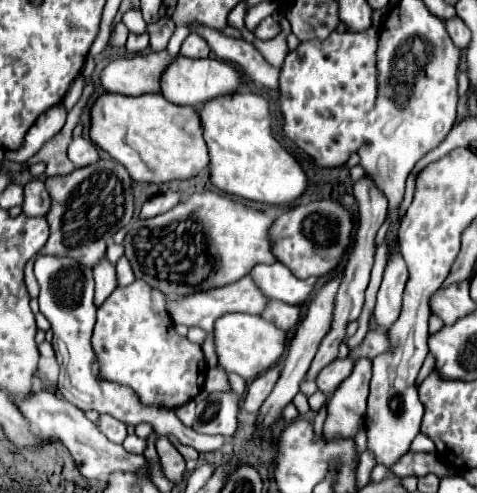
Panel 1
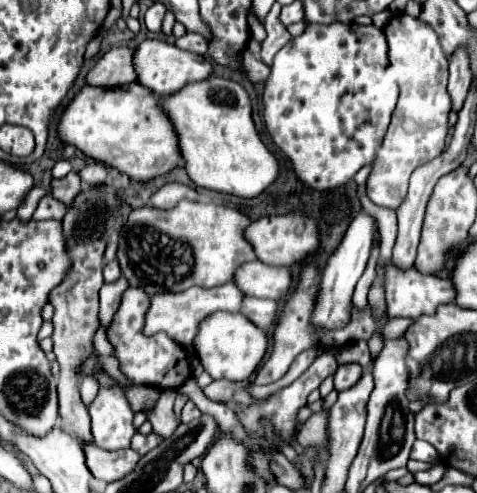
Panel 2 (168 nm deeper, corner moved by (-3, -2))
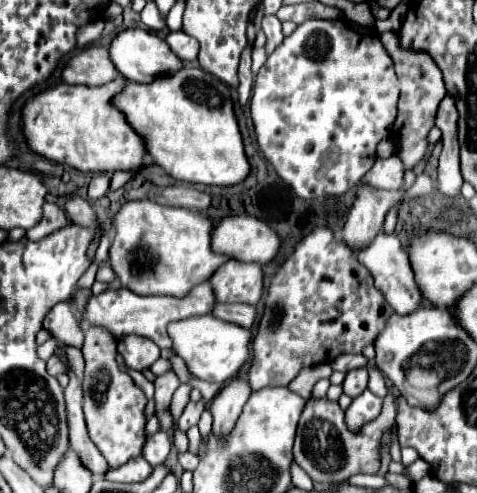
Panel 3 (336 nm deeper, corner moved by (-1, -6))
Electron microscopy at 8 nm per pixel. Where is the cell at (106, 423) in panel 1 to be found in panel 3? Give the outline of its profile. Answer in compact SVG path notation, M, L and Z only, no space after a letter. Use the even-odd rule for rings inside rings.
M88 327L84 347L82 347L84 359L86 359L86 371L84 371L84 417L88 425L90 439L100 449L100 453L106 457L110 467L120 467L128 459L138 457L144 445L144 407L146 397L142 389L136 387L130 375L120 373L116 363L116 339L104 331L104 327Z

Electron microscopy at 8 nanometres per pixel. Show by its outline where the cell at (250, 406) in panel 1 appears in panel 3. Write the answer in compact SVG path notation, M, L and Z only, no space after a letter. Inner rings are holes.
M316 229L298 243L294 253L272 277L264 301L264 315L258 323L258 333L252 343L252 367L248 373L252 391L288 385L302 367L332 363L344 353L362 353L362 349L376 339L384 323L394 313L392 307L384 303L380 291L376 291L368 269L360 265L356 257L352 257L352 251L340 239L336 239L330 229Z

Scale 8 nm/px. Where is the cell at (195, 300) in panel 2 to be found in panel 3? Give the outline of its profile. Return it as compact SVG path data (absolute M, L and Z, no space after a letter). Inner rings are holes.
M200 283L196 285L186 297L178 299L178 297L142 297L142 295L134 295L132 291L124 289L124 287L112 287L100 295L94 295L84 311L84 321L86 325L98 325L98 327L106 327L110 333L114 333L114 337L118 339L120 335L126 333L134 333L134 335L142 335L152 339L160 349L168 349L172 347L172 339L168 337L168 323L172 321L182 321L194 315L212 315L216 305L216 295L212 291L210 283Z

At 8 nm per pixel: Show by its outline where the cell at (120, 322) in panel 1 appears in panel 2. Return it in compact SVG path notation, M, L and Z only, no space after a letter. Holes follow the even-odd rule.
M130 287L122 295L122 303L118 313L114 315L114 321L108 331L108 341L114 345L114 355L120 361L122 371L138 385L156 385L160 389L176 389L190 377L190 365L188 365L188 351L174 343L168 335L142 335L142 315L146 315L148 307L148 295L144 291L138 291L136 287Z

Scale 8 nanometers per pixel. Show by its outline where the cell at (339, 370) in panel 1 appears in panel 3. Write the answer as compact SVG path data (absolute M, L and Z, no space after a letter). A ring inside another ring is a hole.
M352 369L346 373L346 379L342 383L342 389L348 397L358 397L364 389L366 389L366 383L368 383L368 373L366 369Z

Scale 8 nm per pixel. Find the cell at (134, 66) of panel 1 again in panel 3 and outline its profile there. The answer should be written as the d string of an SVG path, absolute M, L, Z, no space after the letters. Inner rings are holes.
M94 45L74 55L64 67L62 77L70 85L98 87L120 77L120 73L116 71L116 65L112 63L108 51L104 47Z

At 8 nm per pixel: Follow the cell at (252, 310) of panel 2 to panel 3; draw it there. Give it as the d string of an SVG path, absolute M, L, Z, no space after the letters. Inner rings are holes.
M216 303L216 309L214 309L212 315L216 315L222 321L236 323L240 327L250 329L256 321L256 307L254 305L244 305L244 303L234 303L234 305Z

